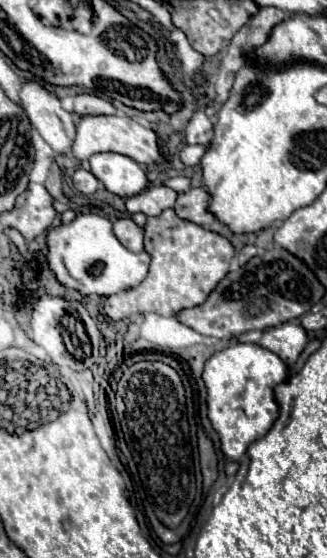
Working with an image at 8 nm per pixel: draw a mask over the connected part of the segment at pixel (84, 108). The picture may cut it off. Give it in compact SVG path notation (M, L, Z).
M77 95L75 97L75 115L85 117L85 115L115 115L115 107L95 95Z

